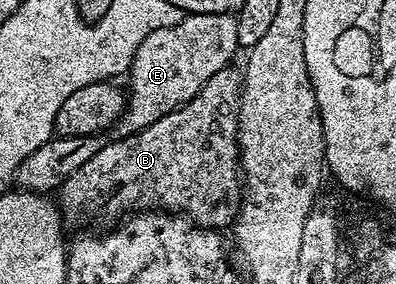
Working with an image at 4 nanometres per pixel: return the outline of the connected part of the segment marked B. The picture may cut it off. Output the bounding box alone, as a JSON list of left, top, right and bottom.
[59,66,243,229]

